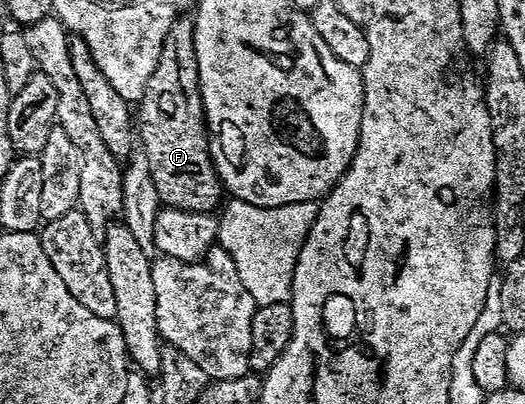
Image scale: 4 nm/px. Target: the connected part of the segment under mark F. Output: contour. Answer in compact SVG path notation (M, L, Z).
M178 17L177 23L169 29L163 40L163 48L159 52L159 64L151 74L145 95L141 97L135 110L135 126L139 131L140 149L145 149L142 150L143 157L149 161L151 176L155 180L155 192L159 192L162 203L175 210L216 211L217 201L219 201L218 206L222 201L223 187L209 154L211 135L205 121L205 109L201 99L199 68L193 43L193 23L188 17Z

